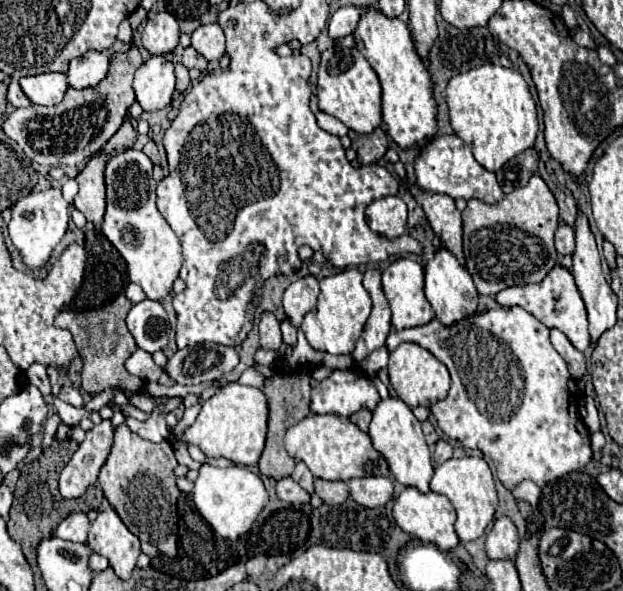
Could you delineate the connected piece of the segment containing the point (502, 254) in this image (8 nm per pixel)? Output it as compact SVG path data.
M531 176L525 188L515 188L495 206L469 200L463 210L463 254L477 292L481 296L495 296L509 286L541 282L557 264L557 250L553 246L557 228L557 202L539 176Z

